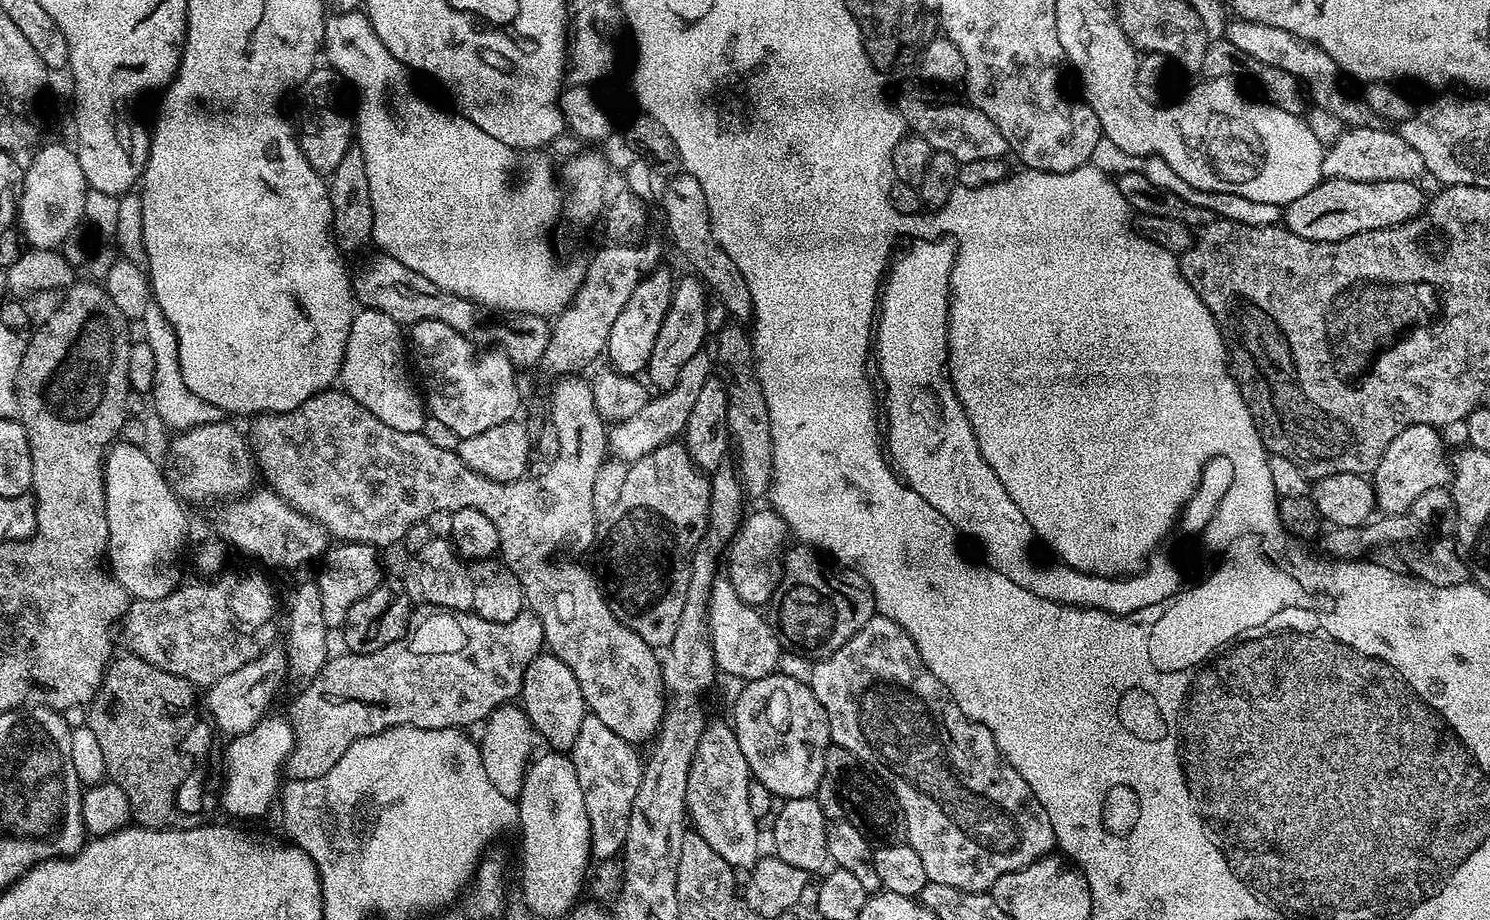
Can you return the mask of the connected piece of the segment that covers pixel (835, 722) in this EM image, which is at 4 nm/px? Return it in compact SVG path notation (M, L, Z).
M879 614L872 616L870 622L866 622L866 626L862 626L862 630L854 634L854 638L850 638L850 642L834 650L834 654L830 654L824 660L813 663L810 687L816 695L816 703L824 707L824 715L832 731L832 743L850 750L850 754L854 754L862 763L867 764L892 791L896 803L900 805L906 842L918 854L918 858L922 858L922 867L926 870L926 878L929 882L942 886L954 886L958 890L967 892L988 892L992 884L998 882L998 878L1002 878L1002 874L1022 870L1035 860L1041 860L1043 856L1049 855L1057 847L1054 826L1050 826L1050 818L1046 818L1046 810L1042 810L1030 786L1022 782L1022 774L1018 774L1018 770L1014 770L1014 766L1006 762L1006 758L994 742L994 734L990 734L985 724L974 722L969 716L962 714L962 706L954 702L946 686L942 686L942 682L938 682L938 678L934 678L932 671L924 665L918 654L918 646L914 646L910 634L906 634L906 630L898 626L898 622Z

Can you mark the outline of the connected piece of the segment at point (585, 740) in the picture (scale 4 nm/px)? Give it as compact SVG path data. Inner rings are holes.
M585 714L582 718L578 742L574 742L570 757L586 802L591 855L596 860L600 859L600 862L611 861L611 856L615 852L617 855L626 842L630 806L634 802L634 794L638 794L638 782L642 771L642 756L636 752L639 751L622 738L618 738L618 734L614 734L614 730L609 730L597 716Z

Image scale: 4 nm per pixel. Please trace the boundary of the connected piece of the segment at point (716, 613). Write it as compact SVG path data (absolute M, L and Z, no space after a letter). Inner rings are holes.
M718 578L712 584L712 601L708 604L708 628L712 631L712 649L716 667L728 676L737 676L740 682L765 679L779 669L782 645L771 623L755 607L744 604L727 578Z

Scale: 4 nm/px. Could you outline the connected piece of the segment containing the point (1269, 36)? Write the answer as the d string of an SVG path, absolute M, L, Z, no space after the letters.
M1239 18L1229 19L1229 24L1222 32L1223 39L1230 42L1230 46L1238 46L1242 54L1250 54L1250 58L1258 58L1258 62L1266 62L1266 66L1278 66L1278 70L1286 70L1295 80L1306 89L1306 96L1315 107L1328 111L1333 118L1350 128L1378 128L1382 121L1370 110L1370 106L1359 95L1351 96L1344 89L1340 67L1328 57L1326 52L1310 44L1307 40L1300 40L1286 30L1278 30L1278 26L1266 26L1262 22L1250 22Z

